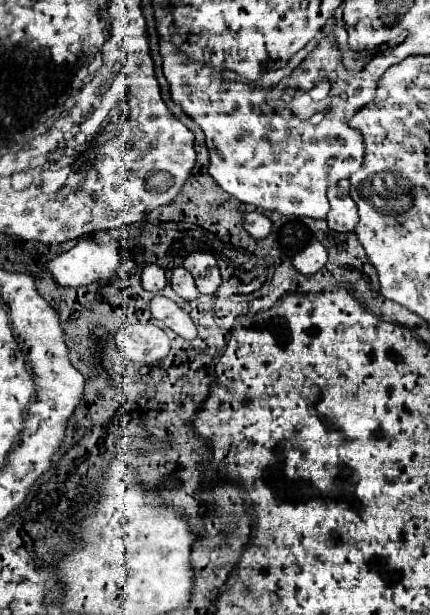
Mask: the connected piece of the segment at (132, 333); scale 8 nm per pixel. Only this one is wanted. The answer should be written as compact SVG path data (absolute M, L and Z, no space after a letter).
M151 323L125 325L115 341L119 351L131 361L159 361L171 349L167 333Z

